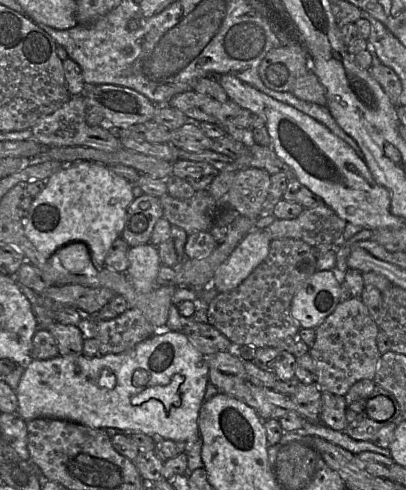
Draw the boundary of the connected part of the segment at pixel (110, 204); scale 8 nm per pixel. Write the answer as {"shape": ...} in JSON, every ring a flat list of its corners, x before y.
{"shape":[[89,161,73,162,73,164,65,165,65,167,63,167,61,170,53,174,47,180,45,189,33,199,32,205,29,209,28,217,26,221,24,221,25,235,28,238,28,240,37,248,40,255,42,256,42,264,44,262,50,264,49,260,51,256,57,253,60,249,66,247,67,245,75,242,82,242,89,248,91,260,96,269,100,270,104,268,105,258,109,252,109,249,111,248,113,242,118,237,122,236,122,232,126,222,127,208,135,199,132,191,133,185,134,184,128,182,122,176,119,176,118,174,113,172,107,165,101,165]]}

